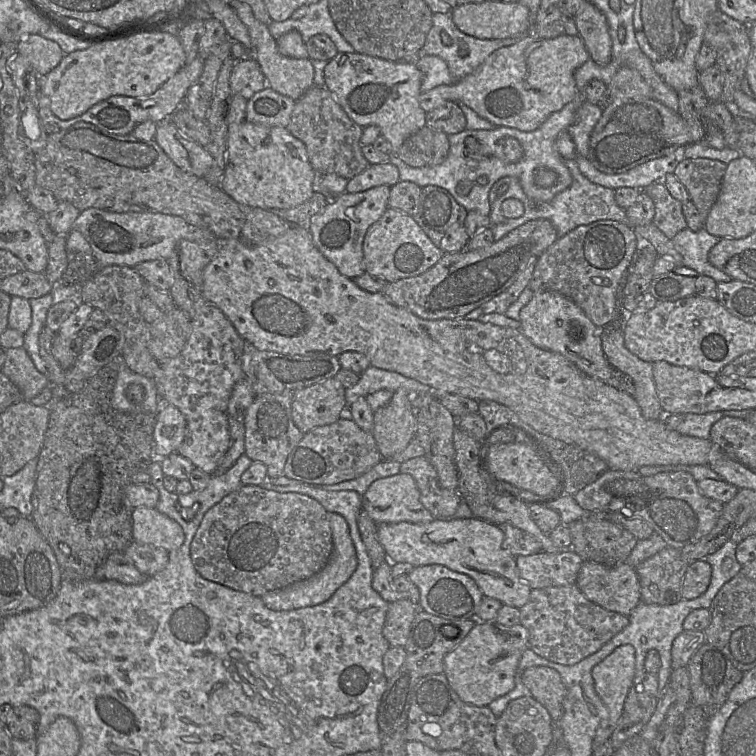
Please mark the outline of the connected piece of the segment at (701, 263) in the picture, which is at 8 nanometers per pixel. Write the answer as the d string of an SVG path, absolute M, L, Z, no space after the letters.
M689 228L679 231L671 242L676 251L682 256L682 265L699 275L711 277L717 283L729 282L732 278L713 266L708 260L710 249L718 243L720 238L709 234L705 228L693 232Z

